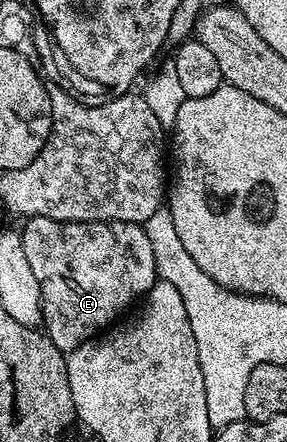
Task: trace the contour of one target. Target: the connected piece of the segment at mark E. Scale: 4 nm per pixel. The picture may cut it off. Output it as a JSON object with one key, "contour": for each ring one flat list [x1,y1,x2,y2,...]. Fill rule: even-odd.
{"contour":[[30,216,24,224,25,228,20,229,21,241,31,274,35,274,35,282,39,282,43,331,61,352,74,352,83,342,106,331,132,300,140,301,159,279,151,241,140,224,114,220,67,222,42,216]]}

